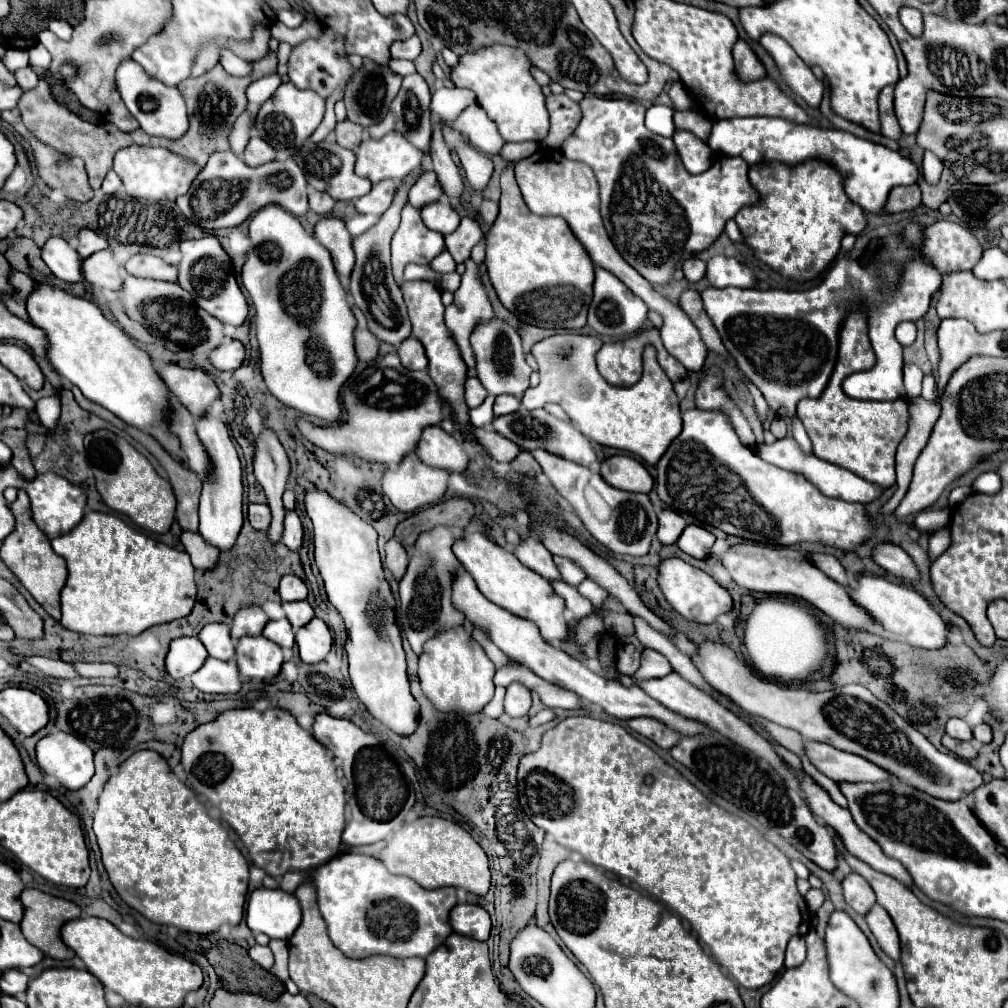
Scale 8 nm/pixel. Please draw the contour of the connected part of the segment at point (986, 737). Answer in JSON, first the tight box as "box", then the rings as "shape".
{"box":[973,724,993,744],"shape":[[[979,724],[979,726],[975,726],[975,728],[973,728],[973,736],[975,736],[975,740],[977,740],[977,742],[987,744],[987,742],[991,742],[991,740],[993,740],[993,730],[991,730],[991,726],[989,726],[989,724]]]}

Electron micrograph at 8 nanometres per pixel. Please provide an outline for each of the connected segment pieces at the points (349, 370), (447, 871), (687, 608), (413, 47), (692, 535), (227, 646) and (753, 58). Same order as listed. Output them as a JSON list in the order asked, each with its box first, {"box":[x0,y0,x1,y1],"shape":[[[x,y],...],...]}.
[{"box":[243,204,357,422],"shape":[[[275,204],[261,208],[251,218],[249,236],[251,250],[243,266],[243,286],[257,310],[257,340],[265,384],[285,406],[305,416],[339,422],[339,388],[353,374],[357,356],[353,348],[355,316],[345,300],[331,256],[305,232],[297,216]]]},{"box":[379,816,491,896],"shape":[[[423,816],[417,818],[415,822],[405,824],[393,836],[393,840],[381,850],[379,860],[387,866],[391,874],[403,874],[423,888],[455,886],[483,896],[487,894],[491,884],[487,854],[471,838],[469,832],[465,832],[459,824],[445,818]]]},{"box":[659,558,733,624],"shape":[[[667,558],[659,564],[659,588],[665,594],[667,602],[687,620],[709,624],[709,622],[715,622],[717,616],[721,616],[733,608],[733,598],[723,586],[719,586],[707,572],[703,572],[679,558]]]},{"box":[391,36,421,60],"shape":[[[411,36],[409,40],[395,42],[391,44],[391,58],[405,58],[405,60],[415,60],[421,54],[421,42],[417,36]]]},{"box":[677,524,715,558],"shape":[[[689,524],[683,530],[681,538],[677,540],[677,546],[683,552],[691,554],[693,558],[705,558],[705,556],[709,556],[713,542],[715,542],[715,536],[709,530],[701,528],[701,526],[695,526],[695,524]]]},{"box":[199,624,235,660],"shape":[[[207,624],[199,632],[199,640],[203,642],[211,658],[231,660],[235,656],[235,642],[231,640],[227,624]]]},{"box":[733,40,765,82],"shape":[[[737,40],[735,48],[733,48],[733,56],[735,56],[735,66],[737,66],[737,74],[741,76],[741,80],[749,82],[749,80],[757,80],[765,76],[765,66],[761,64],[761,60],[757,58],[757,54],[753,52],[753,48],[749,46],[747,40]]]}]

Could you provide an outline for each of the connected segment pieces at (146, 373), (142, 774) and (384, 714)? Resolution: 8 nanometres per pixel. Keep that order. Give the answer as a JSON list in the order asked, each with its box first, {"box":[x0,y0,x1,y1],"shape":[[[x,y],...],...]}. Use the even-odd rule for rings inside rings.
[{"box":[25,282,181,462],"shape":[[[35,282],[33,292],[25,300],[25,308],[29,314],[29,320],[33,326],[41,328],[47,336],[47,360],[57,370],[59,376],[67,378],[71,384],[75,384],[89,400],[101,404],[103,408],[111,410],[115,416],[125,420],[127,424],[151,434],[177,462],[181,456],[181,442],[177,436],[165,434],[165,418],[171,402],[171,394],[167,392],[167,386],[163,384],[161,376],[155,372],[155,366],[145,350],[135,346],[135,342],[111,320],[103,316],[103,312],[89,300],[79,298],[75,294],[69,294],[61,288],[55,288],[47,282]]]},{"box":[93,750,253,945],"shape":[[[139,750],[135,754],[131,754],[119,768],[117,768],[117,774],[113,774],[101,796],[99,796],[99,806],[97,806],[97,812],[95,812],[95,818],[93,818],[93,832],[97,836],[97,844],[101,848],[101,860],[103,860],[103,866],[109,874],[109,880],[113,884],[113,888],[117,890],[117,894],[121,896],[123,902],[127,902],[131,908],[135,908],[139,914],[143,914],[147,920],[155,922],[155,924],[165,924],[165,926],[177,926],[179,930],[185,930],[185,932],[193,932],[208,939],[215,945],[215,939],[217,940],[217,931],[222,939],[228,942],[231,939],[225,935],[225,928],[228,926],[237,926],[244,918],[244,905],[247,901],[247,895],[251,894],[253,890],[249,890],[249,880],[251,880],[251,874],[249,874],[249,868],[251,868],[251,861],[241,852],[239,848],[239,841],[241,838],[237,836],[237,833],[233,828],[229,828],[223,820],[220,820],[220,815],[217,818],[211,818],[205,804],[201,804],[197,800],[197,794],[185,786],[167,766],[165,758],[153,750]]]},{"box":[305,490,419,736],"shape":[[[313,490],[305,496],[305,508],[313,522],[313,540],[315,540],[315,562],[323,576],[325,590],[329,596],[329,602],[339,610],[339,614],[345,620],[347,628],[347,642],[345,650],[349,656],[349,674],[355,688],[357,698],[367,706],[369,714],[373,714],[381,724],[391,728],[393,732],[401,736],[409,736],[417,728],[419,718],[419,704],[411,696],[409,680],[407,680],[407,660],[405,650],[401,646],[401,634],[399,626],[395,622],[395,598],[391,594],[391,588],[385,580],[381,558],[377,552],[377,532],[371,524],[361,520],[355,512],[351,512],[347,506],[331,498],[327,492]]]}]

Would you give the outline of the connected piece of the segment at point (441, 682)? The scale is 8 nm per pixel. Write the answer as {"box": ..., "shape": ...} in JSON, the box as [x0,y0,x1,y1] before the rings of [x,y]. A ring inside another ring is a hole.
{"box":[419,626,495,712],"shape":[[[463,626],[427,640],[423,654],[419,656],[419,680],[423,694],[439,712],[481,712],[493,698],[493,676],[495,664],[487,658],[485,650],[471,640]]]}

